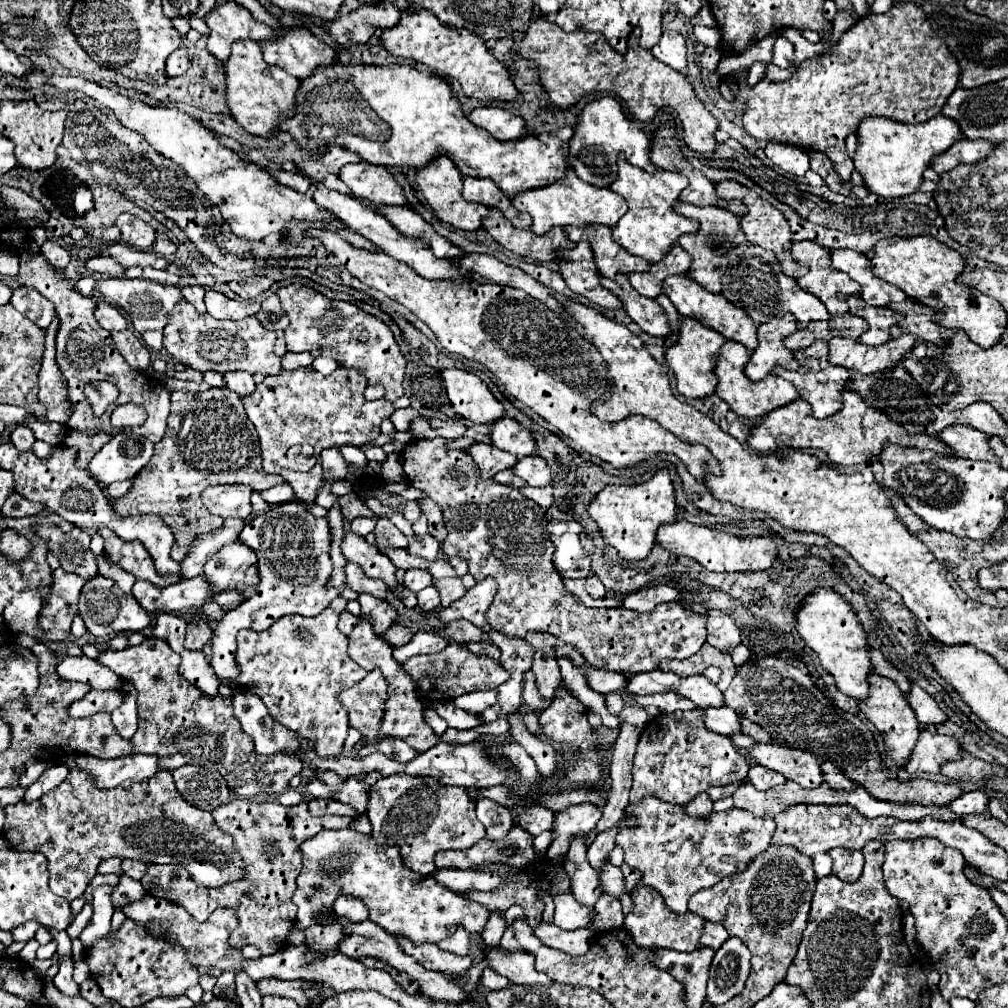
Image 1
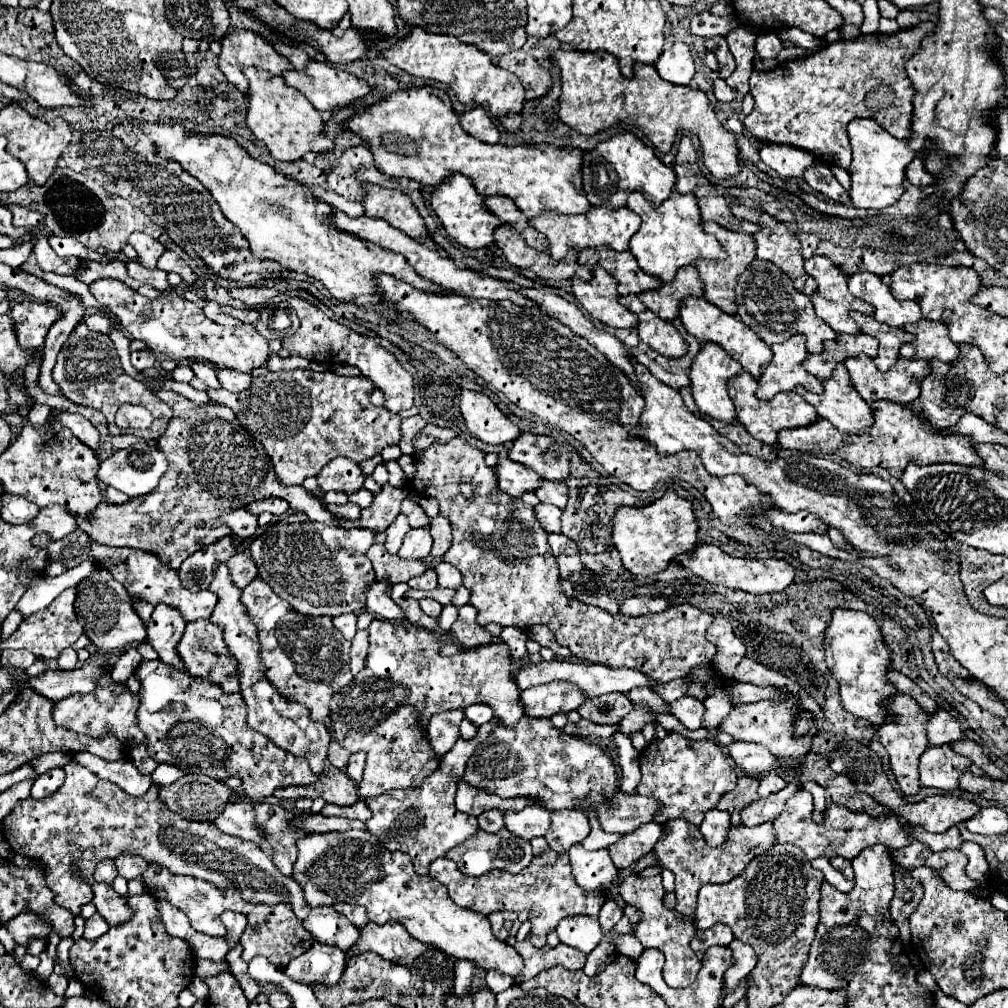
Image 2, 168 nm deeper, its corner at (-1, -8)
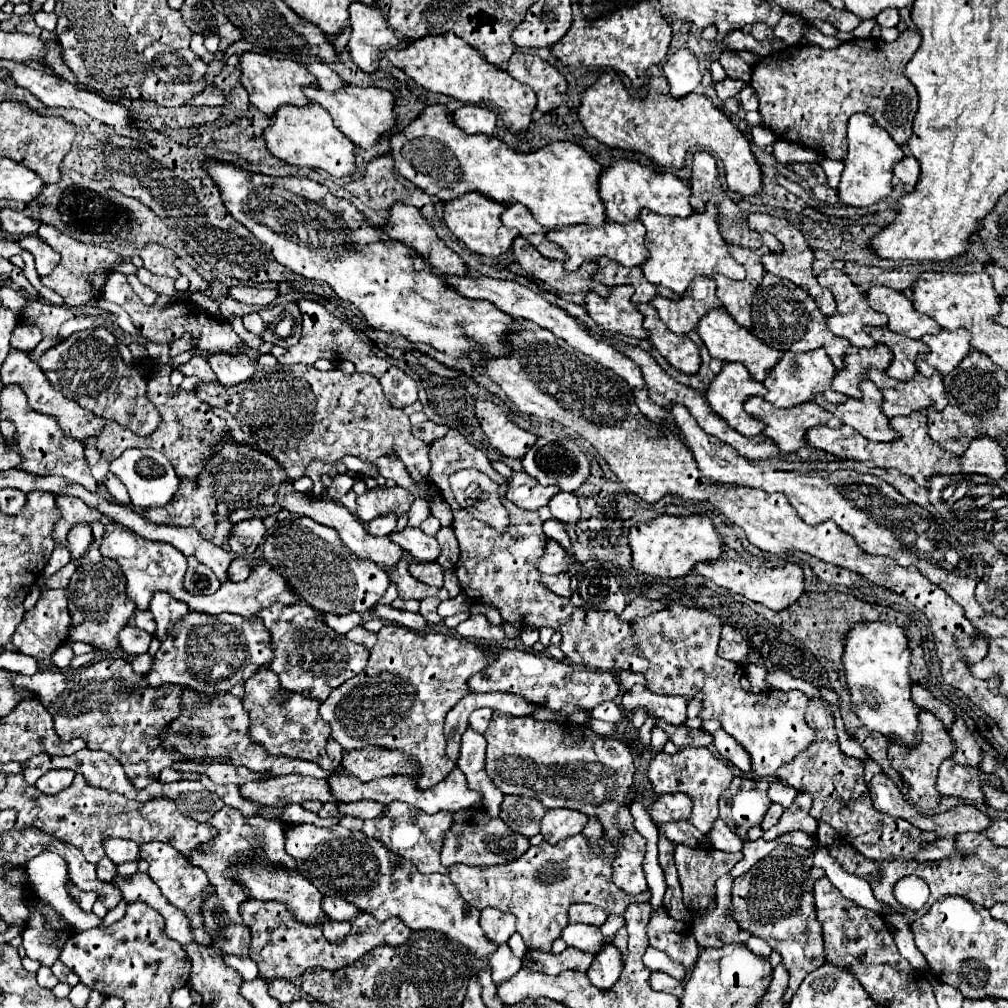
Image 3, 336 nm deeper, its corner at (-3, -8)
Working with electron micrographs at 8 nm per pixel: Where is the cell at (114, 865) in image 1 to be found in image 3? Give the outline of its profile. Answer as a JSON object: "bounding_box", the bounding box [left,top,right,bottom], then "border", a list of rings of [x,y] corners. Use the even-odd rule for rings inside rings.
{"bounding_box":[96,857,116,881],"border":[[[108,857],[100,859],[98,865],[96,865],[96,869],[98,869],[98,879],[102,879],[102,881],[114,881],[114,877],[116,877],[116,865]]]}

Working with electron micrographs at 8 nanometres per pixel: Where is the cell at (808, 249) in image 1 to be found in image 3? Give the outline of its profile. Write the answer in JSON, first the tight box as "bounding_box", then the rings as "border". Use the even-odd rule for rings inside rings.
{"bounding_box":[818,269,886,347],"border":[[[830,269],[830,271],[822,271],[818,277],[818,283],[820,285],[824,285],[824,287],[828,287],[830,291],[832,291],[832,295],[834,295],[834,299],[836,299],[836,313],[834,315],[830,315],[830,317],[826,317],[826,327],[834,333],[834,335],[838,335],[838,337],[844,337],[844,339],[848,339],[852,345],[856,345],[856,347],[874,347],[876,345],[876,341],[862,329],[864,325],[886,325],[886,317],[884,315],[880,315],[880,313],[876,313],[868,303],[866,303],[866,297],[864,297],[864,293],[860,291],[860,287],[856,287],[850,279],[848,279],[848,275],[844,275],[844,271],[840,271],[840,269]]]}

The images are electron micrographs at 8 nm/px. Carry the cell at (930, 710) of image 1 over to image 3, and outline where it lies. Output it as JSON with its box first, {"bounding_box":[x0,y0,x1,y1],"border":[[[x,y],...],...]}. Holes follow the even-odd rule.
{"bounding_box":[948,717,982,767],"border":[[[956,717],[956,721],[948,729],[948,735],[952,737],[952,741],[956,745],[956,751],[952,753],[952,759],[956,763],[976,767],[980,763],[980,759],[982,759],[982,751],[980,751],[978,743],[972,739],[972,735],[970,735],[970,731],[968,731],[962,717]]]}

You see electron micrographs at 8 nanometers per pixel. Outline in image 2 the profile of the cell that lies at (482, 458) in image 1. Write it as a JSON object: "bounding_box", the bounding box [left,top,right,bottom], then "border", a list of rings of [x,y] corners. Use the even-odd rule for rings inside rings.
{"bounding_box":[496,455,542,497],"border":[[[502,455],[500,463],[496,467],[498,475],[498,487],[508,493],[510,497],[522,497],[528,491],[536,491],[542,487],[542,477],[534,471],[522,467],[520,463],[514,463],[510,457]]]}

